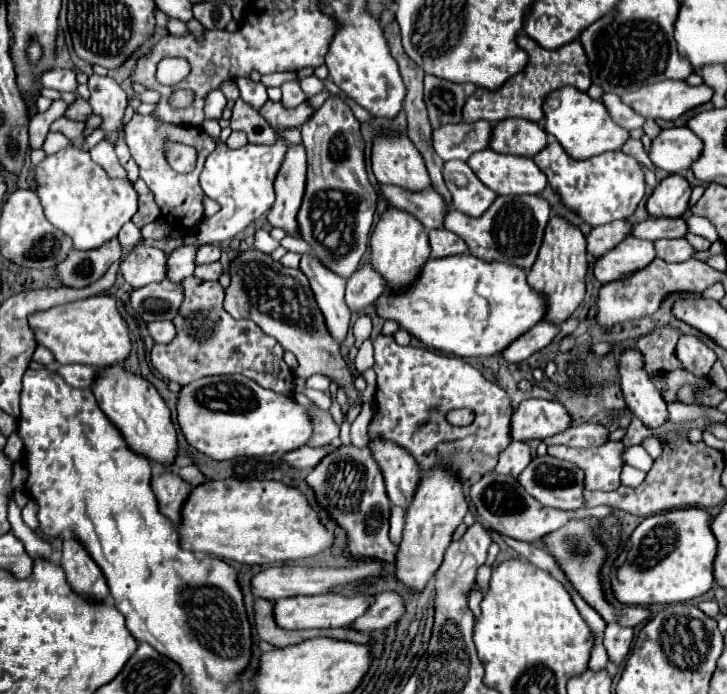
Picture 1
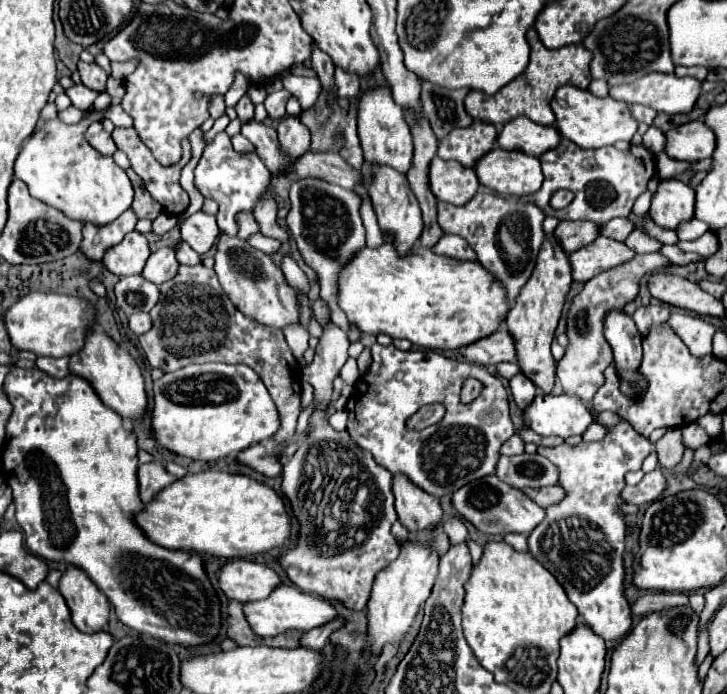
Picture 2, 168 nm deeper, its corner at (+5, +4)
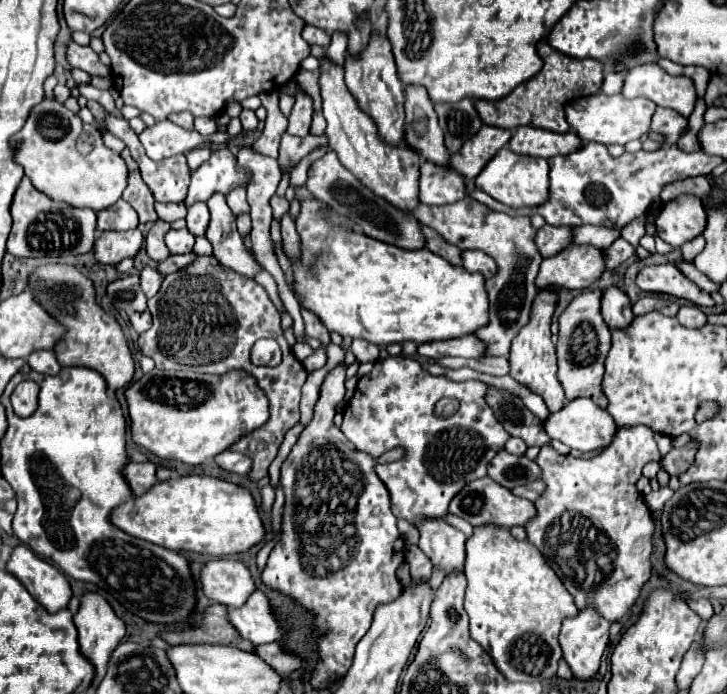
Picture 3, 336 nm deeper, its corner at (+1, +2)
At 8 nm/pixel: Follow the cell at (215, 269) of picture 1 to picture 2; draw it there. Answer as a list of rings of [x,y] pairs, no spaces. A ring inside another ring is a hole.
[[[184,241],[178,243],[176,257],[178,257],[178,261],[180,261],[182,265],[198,265],[198,263],[202,263],[202,261],[200,261],[200,255],[198,255],[196,251],[192,251]]]

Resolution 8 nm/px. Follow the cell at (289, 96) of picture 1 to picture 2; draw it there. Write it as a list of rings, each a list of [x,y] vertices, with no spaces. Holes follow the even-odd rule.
[[[286,89],[276,91],[276,93],[270,93],[270,95],[266,97],[266,101],[264,101],[264,107],[266,107],[268,115],[270,115],[272,119],[278,119],[278,117],[286,115],[286,101],[288,101],[290,97],[292,97],[292,95],[290,95]]]

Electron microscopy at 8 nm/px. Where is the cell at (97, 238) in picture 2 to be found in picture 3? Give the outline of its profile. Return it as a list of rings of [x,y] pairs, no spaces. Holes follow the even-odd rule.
[[[124,199],[98,213],[98,231],[128,231],[134,227],[138,227],[138,215]]]

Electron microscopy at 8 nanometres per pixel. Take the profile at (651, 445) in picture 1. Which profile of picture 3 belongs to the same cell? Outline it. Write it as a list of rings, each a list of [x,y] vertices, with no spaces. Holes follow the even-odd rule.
[[[646,425],[620,427],[612,445],[592,459],[576,459],[572,455],[560,455],[550,445],[544,445],[536,457],[542,469],[542,481],[546,489],[534,503],[536,515],[524,525],[526,537],[532,545],[544,553],[548,565],[562,579],[568,593],[574,597],[578,609],[596,607],[604,619],[620,621],[640,595],[642,585],[652,575],[652,537],[654,521],[650,509],[644,503],[642,493],[636,489],[636,481],[642,477],[642,467],[650,461],[658,461],[662,455],[654,441],[654,431]]]

